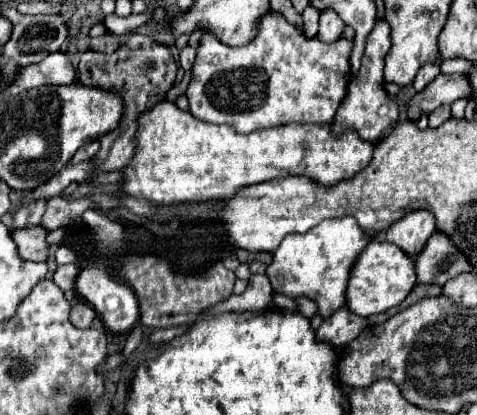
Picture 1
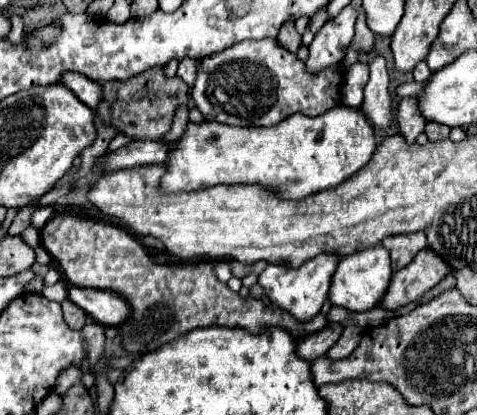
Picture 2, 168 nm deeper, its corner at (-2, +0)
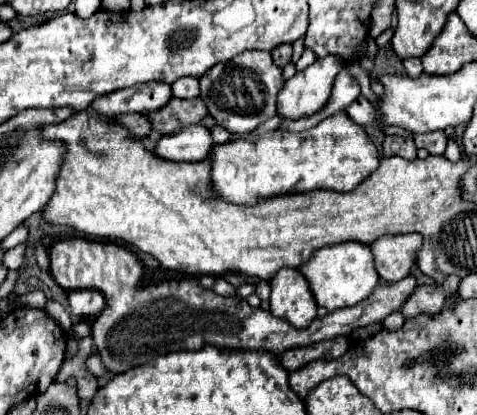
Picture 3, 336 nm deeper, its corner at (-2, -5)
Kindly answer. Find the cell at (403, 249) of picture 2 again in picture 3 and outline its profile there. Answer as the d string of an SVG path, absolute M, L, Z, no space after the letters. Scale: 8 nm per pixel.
M403 234L403 236L381 236L371 244L375 254L375 266L379 276L385 282L397 282L409 276L411 268L417 262L417 250L421 248L421 234Z

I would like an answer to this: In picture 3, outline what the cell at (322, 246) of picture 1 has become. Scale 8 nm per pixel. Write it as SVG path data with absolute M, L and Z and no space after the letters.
M281 268L271 284L271 312L289 320L297 328L309 326L317 318L317 302L307 278L297 268Z

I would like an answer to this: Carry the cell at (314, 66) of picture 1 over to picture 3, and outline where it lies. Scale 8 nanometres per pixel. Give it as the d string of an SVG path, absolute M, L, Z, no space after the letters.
M247 50L227 62L219 62L201 76L201 100L209 116L235 136L251 134L259 124L277 116L277 96L285 84L283 70L273 62L271 52Z

